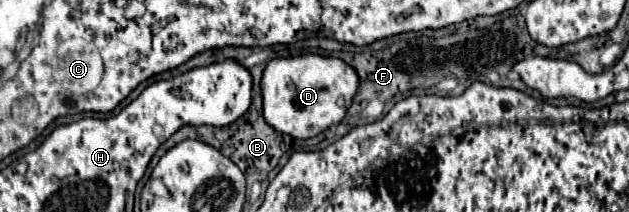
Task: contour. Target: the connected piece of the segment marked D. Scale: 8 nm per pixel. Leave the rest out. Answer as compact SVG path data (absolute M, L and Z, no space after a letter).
M299 55L299 57L279 57L267 63L263 77L261 77L261 95L263 95L263 117L275 131L291 135L295 139L309 139L319 135L331 125L337 125L351 105L353 95L357 93L357 75L355 71L335 57L321 57L321 55Z

